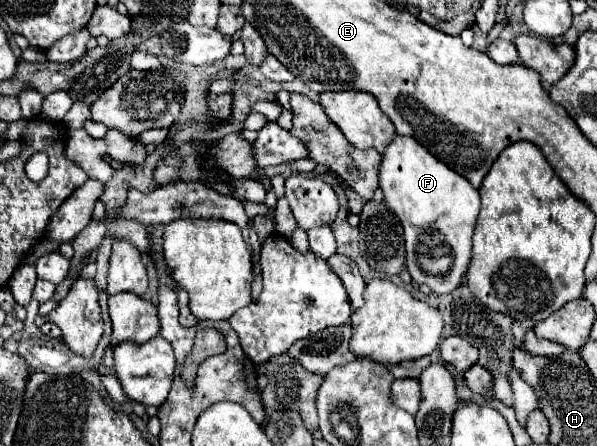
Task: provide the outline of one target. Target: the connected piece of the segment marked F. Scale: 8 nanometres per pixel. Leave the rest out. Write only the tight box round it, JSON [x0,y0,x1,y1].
[380,136,480,294]

